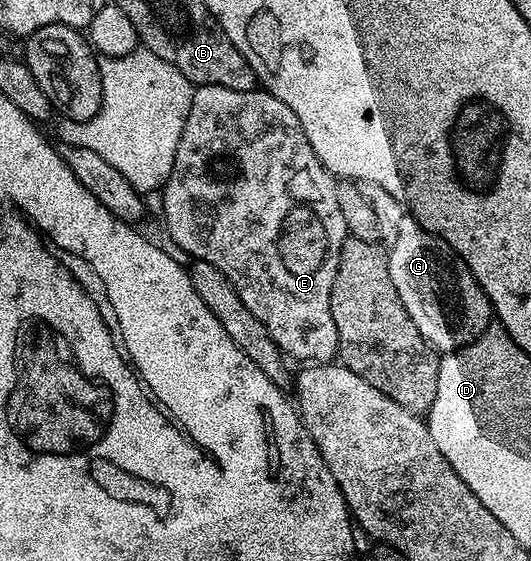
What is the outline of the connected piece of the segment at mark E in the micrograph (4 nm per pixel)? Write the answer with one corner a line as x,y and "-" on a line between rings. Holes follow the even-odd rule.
197,86
193,90
190,113
186,117
186,125
182,129
182,141
178,141
178,153
174,153
174,169
168,179
172,182
172,187
162,188
162,201
164,202
164,223
168,226
169,237
186,254
192,255
193,260
201,259
222,269
222,273
232,283
238,297
242,297
242,305
246,305
246,309
250,309
250,313
254,313
254,317
258,317
258,321
262,321
262,325
266,325
270,337
274,337
274,341
289,360
301,359
299,362
304,365
333,362
337,358
340,346
338,345
338,329
334,325
334,317
330,313
330,289
334,285
334,277
338,273
340,250
344,240
349,238
349,233
338,207
335,192
337,176
331,175
322,165
322,161
318,161
318,153
314,153
314,149
310,149
310,141
306,141
306,133
302,133
302,125
298,121
298,117
294,117
294,109
290,109
290,105
278,101
278,97
274,97
263,89
239,91
223,87
221,91
207,91
205,87
-
216,103
224,103
224,107
220,107
220,115
216,115
-
219,155
225,155
226,158
236,162
240,176
233,183
219,183
208,172
208,166

